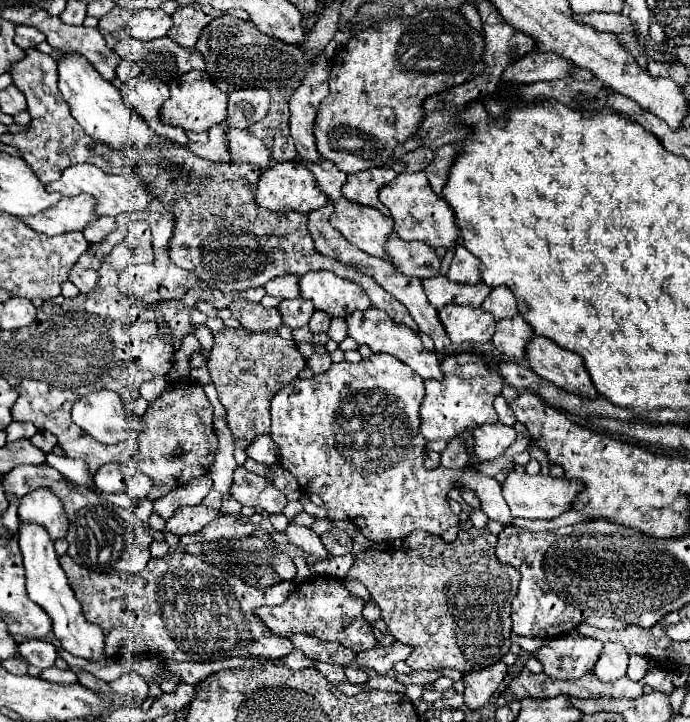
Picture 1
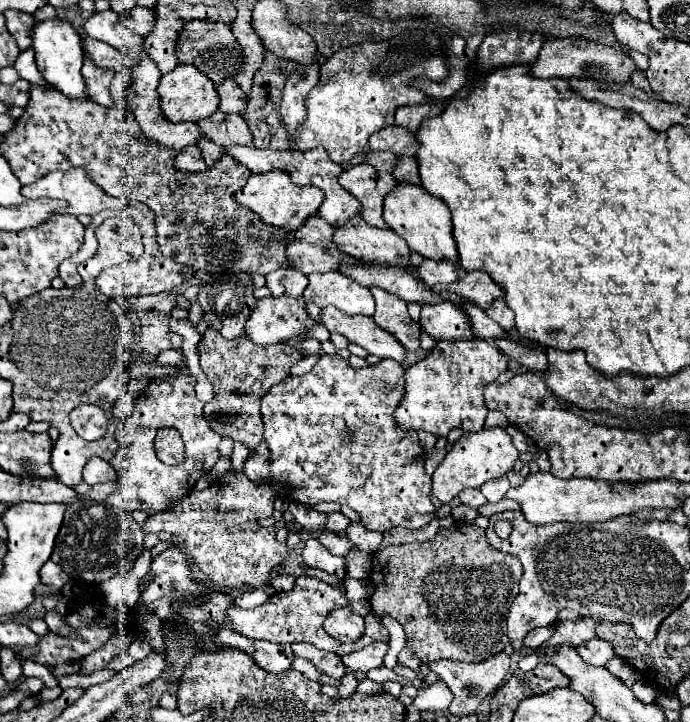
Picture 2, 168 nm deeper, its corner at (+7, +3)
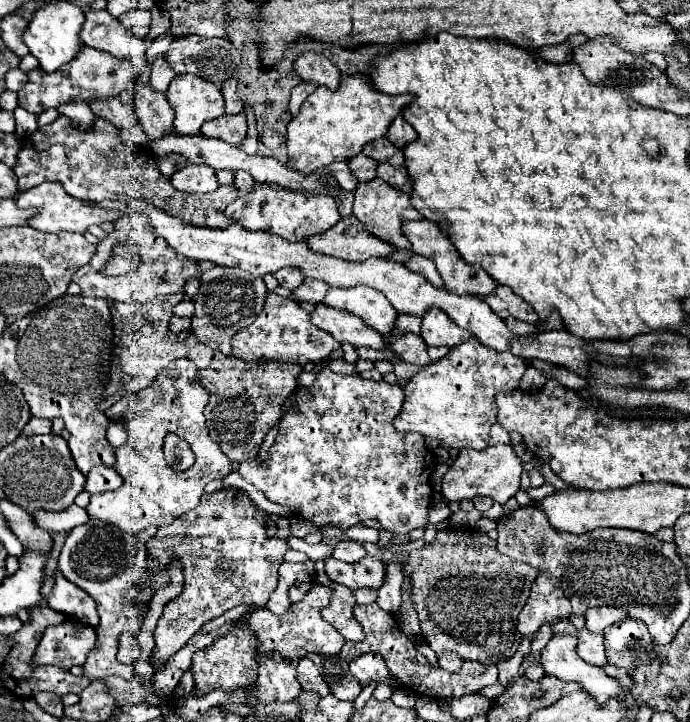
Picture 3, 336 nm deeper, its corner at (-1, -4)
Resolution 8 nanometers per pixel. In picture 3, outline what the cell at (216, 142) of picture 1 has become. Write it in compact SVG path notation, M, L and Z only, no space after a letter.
M200 164L184 166L170 180L174 180L172 182L174 188L176 190L182 190L182 192L208 194L208 192L214 192L218 188L218 178L216 178L214 168L200 166Z

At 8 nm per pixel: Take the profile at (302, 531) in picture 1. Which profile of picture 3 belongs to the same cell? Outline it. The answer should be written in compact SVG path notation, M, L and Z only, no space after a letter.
M330 556L324 560L324 572L328 574L328 578L332 582L344 584L350 590L380 588L382 580L384 580L386 566L380 560L370 558L370 556L362 558L356 564L346 564L346 562L340 562Z

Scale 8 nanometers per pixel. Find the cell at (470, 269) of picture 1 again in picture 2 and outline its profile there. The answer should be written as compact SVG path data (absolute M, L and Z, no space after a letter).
M424 259L418 267L416 267L418 277L428 285L438 285L438 283L452 283L460 277L460 273L456 271L452 261L430 261Z

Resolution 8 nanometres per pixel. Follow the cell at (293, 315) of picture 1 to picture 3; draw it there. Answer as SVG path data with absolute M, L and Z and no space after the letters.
M270 292L266 296L264 310L256 318L256 322L252 322L252 326L248 326L248 330L240 330L240 334L236 334L236 338L232 340L232 346L234 346L232 354L238 358L244 358L244 360L272 358L272 360L306 364L306 362L324 360L332 350L340 348L340 342L336 342L336 338L332 338L332 334L312 326L308 312L302 310L298 302Z

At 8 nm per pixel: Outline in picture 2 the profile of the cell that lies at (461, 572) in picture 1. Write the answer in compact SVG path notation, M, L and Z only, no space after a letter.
M454 521L446 529L438 529L436 537L424 543L414 545L390 545L374 555L374 565L370 581L376 585L374 595L370 597L372 611L378 619L388 613L392 615L406 633L408 645L422 659L458 659L468 663L480 663L498 655L504 645L510 641L504 623L508 609L518 595L518 581L522 577L522 563L508 553L494 549L484 529L474 523Z

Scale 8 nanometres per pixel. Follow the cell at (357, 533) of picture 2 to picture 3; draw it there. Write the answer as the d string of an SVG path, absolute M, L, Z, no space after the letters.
M356 524L356 526L350 526L346 532L344 532L350 540L358 542L358 544L366 544L366 542L378 542L378 530L376 528L366 528L362 524Z

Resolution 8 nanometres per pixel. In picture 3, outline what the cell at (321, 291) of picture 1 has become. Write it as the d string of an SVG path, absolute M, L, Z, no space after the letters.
M332 286L322 300L326 306L346 310L350 314L360 316L370 328L380 332L382 336L394 328L398 312L394 306L380 294L368 286L356 288L336 288Z

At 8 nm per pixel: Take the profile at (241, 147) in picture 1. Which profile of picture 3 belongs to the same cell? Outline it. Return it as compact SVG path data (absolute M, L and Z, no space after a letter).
M224 114L212 122L206 122L202 126L202 134L220 138L234 146L242 146L244 138L246 138L246 116L244 114L236 114L236 116Z

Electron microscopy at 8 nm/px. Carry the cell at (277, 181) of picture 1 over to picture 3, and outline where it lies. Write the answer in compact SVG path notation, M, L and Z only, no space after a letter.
M260 184L246 198L238 198L236 202L232 202L226 208L226 214L232 216L236 222L240 222L248 230L264 230L290 242L308 240L316 234L322 234L340 220L338 204L332 196L312 194L312 192L306 192L306 194L292 192L286 188L272 188L268 184Z

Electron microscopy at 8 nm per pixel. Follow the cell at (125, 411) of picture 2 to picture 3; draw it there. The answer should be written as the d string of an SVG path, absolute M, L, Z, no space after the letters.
M116 420L110 422L108 426L108 440L114 448L120 448L126 442L126 422L124 420Z

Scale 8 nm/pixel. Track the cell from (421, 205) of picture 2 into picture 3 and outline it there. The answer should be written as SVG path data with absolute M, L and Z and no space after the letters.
M416 220L416 222L404 222L402 226L404 236L412 244L412 252L420 254L428 260L432 260L444 280L444 286L454 292L454 294L488 294L496 288L496 282L480 268L480 266L470 266L460 258L460 252L452 244L452 240L440 230L436 222L430 220Z

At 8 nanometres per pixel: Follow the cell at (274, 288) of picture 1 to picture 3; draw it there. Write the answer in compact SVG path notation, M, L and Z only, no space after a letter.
M306 278L298 288L292 290L292 296L296 296L298 302L314 302L314 304L318 304L318 302L322 302L322 298L324 298L328 288L330 286L320 282L320 280Z

